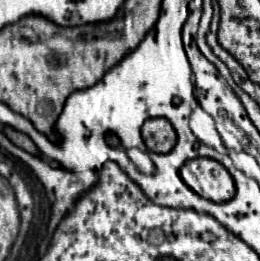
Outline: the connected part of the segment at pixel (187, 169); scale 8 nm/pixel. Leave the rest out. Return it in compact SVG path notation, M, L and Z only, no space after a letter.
M214 159L189 160L180 169L180 175L195 193L214 203L230 201L236 193L232 175Z

